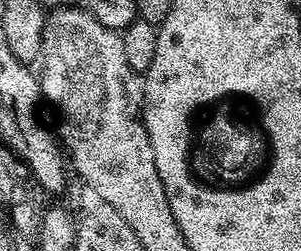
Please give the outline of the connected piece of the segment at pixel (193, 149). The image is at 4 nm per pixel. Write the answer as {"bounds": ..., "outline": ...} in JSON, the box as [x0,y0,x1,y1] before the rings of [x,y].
{"bounds":[186,90,278,194],"outline":[[[226,90],[226,94],[218,94],[218,98],[206,98],[206,102],[198,102],[194,110],[190,110],[190,118],[186,118],[186,178],[198,186],[198,190],[210,190],[210,194],[242,194],[242,190],[258,190],[270,174],[274,174],[274,162],[278,162],[278,146],[274,146],[274,130],[270,130],[270,122],[266,122],[266,110],[262,110],[262,102],[254,98],[254,94],[242,94],[242,90]]]}

